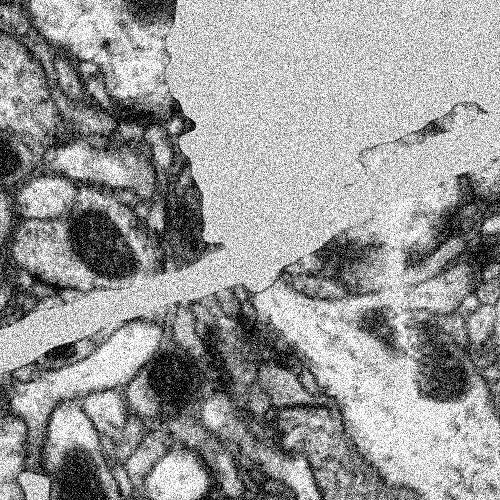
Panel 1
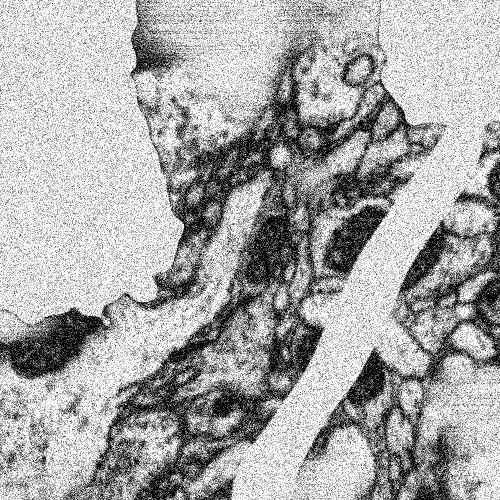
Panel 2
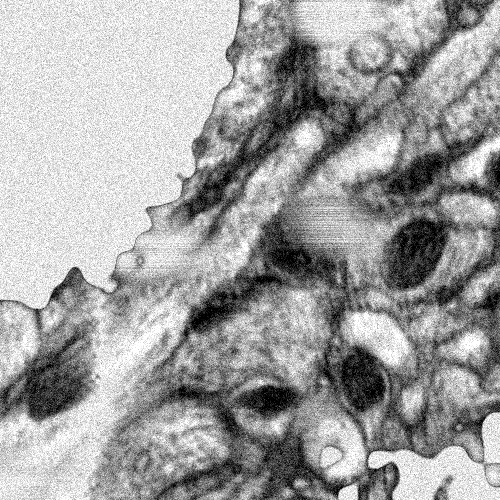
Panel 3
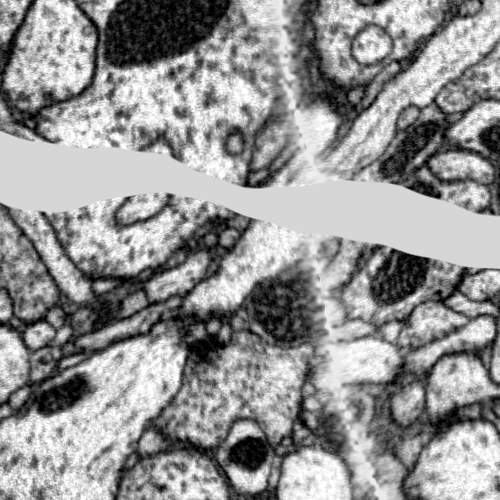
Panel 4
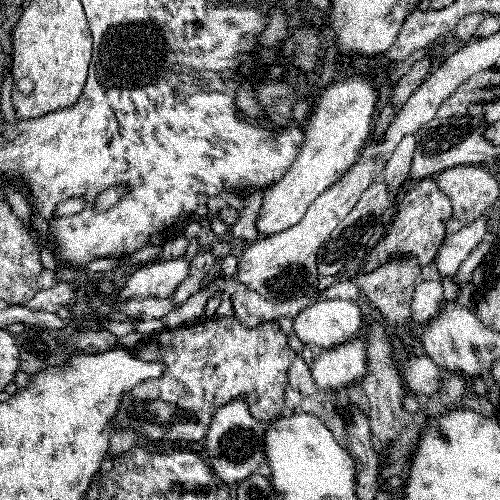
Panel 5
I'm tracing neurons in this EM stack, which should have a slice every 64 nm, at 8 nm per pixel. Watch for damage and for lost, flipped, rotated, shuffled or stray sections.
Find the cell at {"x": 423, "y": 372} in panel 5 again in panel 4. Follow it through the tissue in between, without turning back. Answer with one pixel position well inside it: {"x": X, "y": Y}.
{"x": 408, "y": 404}

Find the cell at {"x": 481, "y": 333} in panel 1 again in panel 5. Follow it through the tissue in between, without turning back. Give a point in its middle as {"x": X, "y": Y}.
{"x": 60, "y": 296}

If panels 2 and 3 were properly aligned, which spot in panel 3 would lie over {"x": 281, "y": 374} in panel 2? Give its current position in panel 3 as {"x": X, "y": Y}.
{"x": 324, "y": 376}

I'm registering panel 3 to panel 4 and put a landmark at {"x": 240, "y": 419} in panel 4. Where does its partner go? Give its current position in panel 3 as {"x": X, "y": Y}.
{"x": 258, "y": 369}

